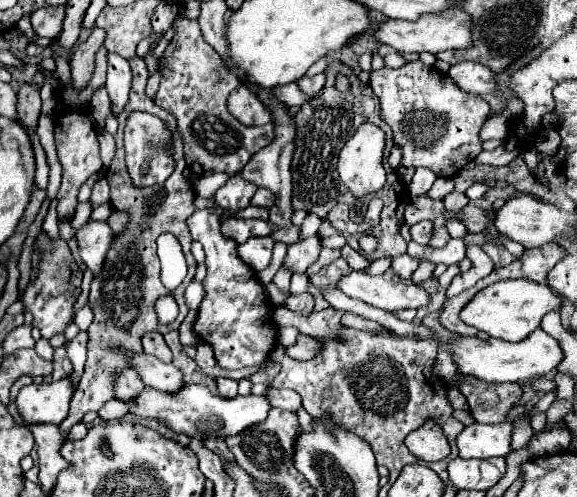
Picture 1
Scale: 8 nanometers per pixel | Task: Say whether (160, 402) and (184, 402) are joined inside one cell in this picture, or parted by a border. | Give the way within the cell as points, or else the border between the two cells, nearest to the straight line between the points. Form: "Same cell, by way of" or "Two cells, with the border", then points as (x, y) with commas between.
Same cell, by way of (172, 403)

